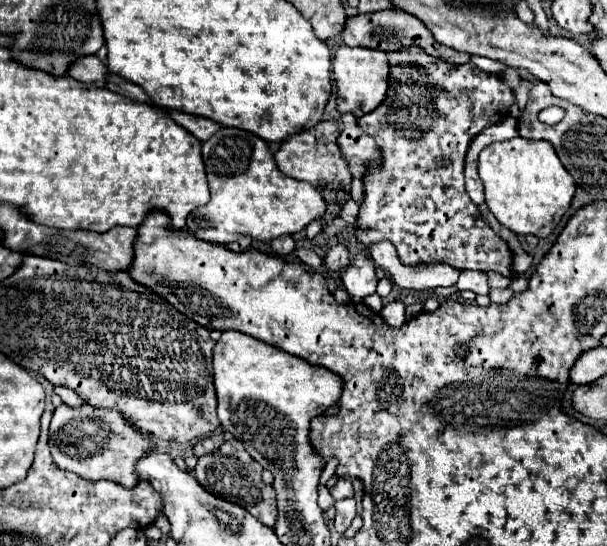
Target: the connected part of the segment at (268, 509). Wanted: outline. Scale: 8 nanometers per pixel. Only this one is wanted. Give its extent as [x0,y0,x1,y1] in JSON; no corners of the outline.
[193,439,275,527]

